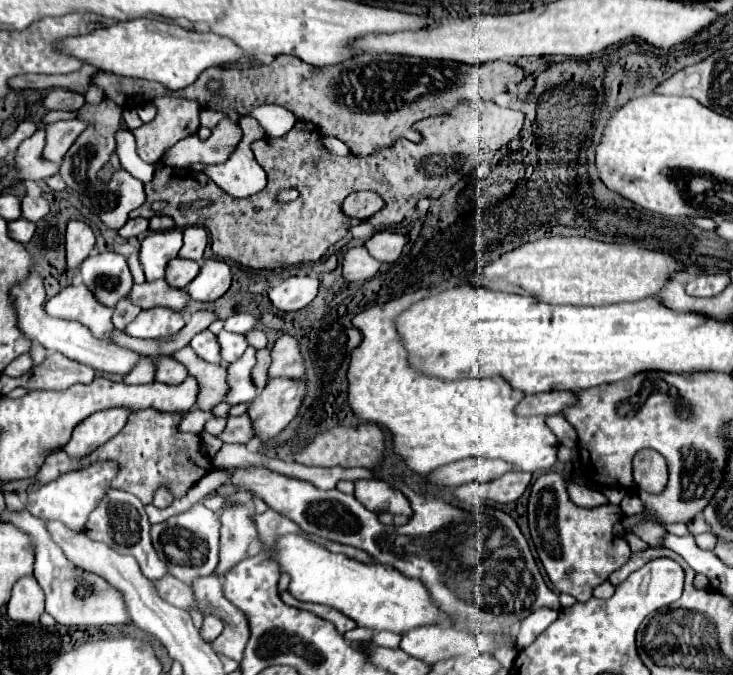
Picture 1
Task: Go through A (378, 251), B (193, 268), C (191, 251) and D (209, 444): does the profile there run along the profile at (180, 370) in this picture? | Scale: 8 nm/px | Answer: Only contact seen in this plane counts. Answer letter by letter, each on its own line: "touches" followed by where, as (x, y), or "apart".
A: apart
B: apart
C: apart
D: apart

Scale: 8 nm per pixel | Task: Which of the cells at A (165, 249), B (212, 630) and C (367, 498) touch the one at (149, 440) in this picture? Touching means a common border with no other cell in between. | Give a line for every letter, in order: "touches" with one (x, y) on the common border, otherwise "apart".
A: apart
B: apart
C: apart

